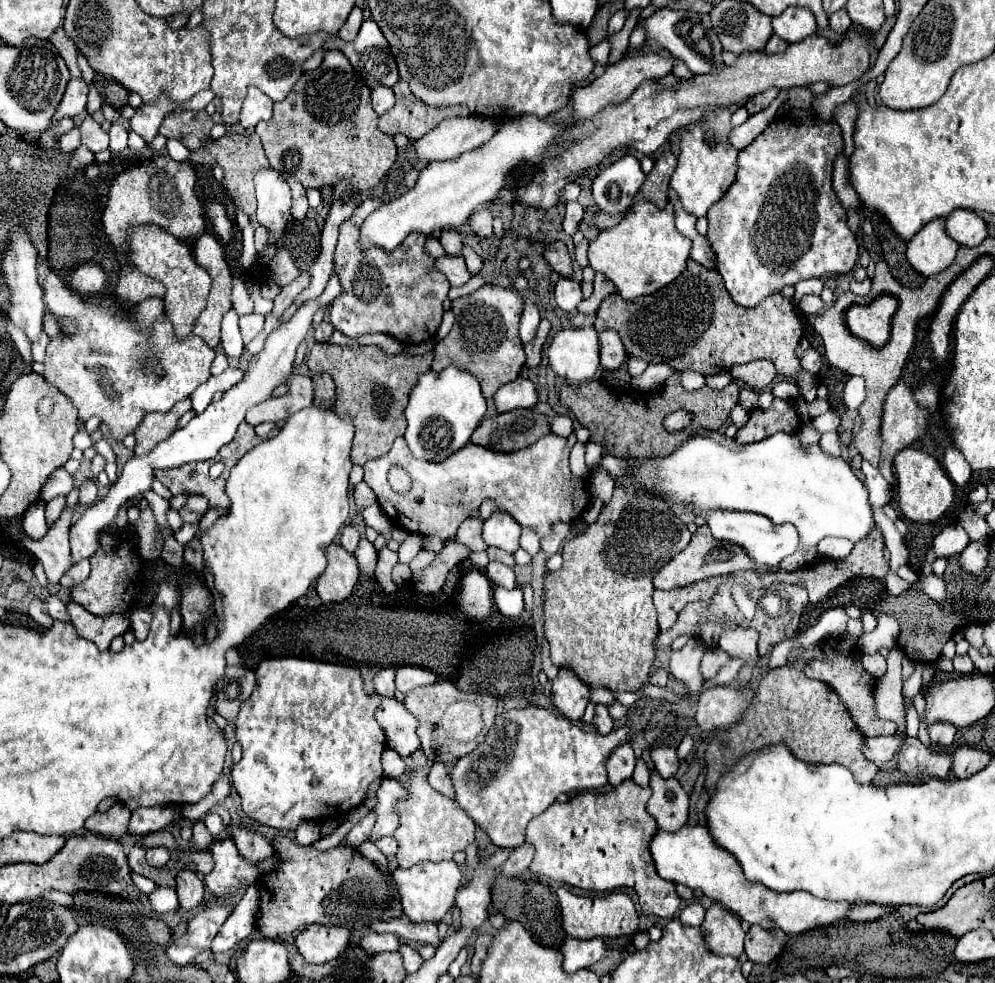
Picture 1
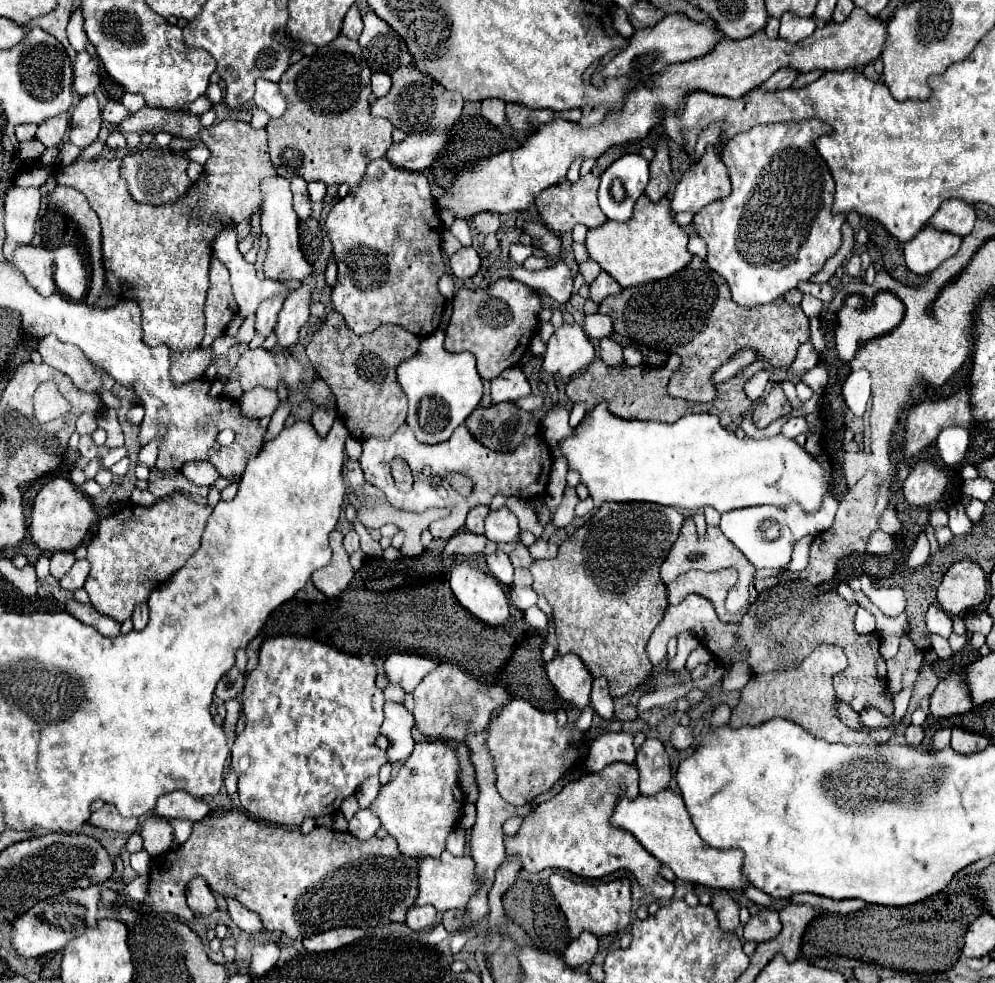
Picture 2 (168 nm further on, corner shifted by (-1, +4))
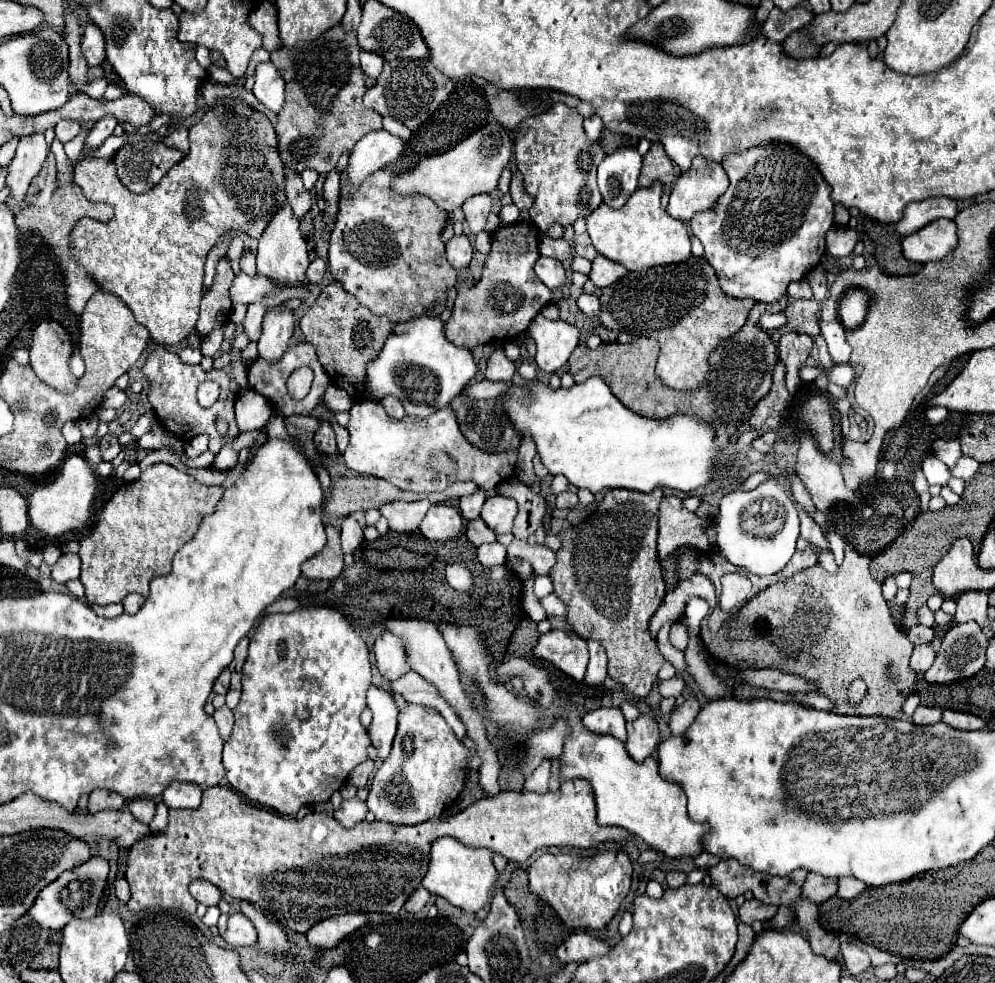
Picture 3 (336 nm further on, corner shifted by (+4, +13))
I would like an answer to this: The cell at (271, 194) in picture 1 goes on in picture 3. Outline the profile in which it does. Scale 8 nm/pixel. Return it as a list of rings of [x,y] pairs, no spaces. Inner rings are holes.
[[[283,205],[283,209],[271,219],[267,229],[263,231],[257,247],[257,273],[267,277],[269,281],[281,287],[305,287],[309,285],[305,271],[309,267],[307,245],[299,231],[299,219],[295,219],[291,205]]]

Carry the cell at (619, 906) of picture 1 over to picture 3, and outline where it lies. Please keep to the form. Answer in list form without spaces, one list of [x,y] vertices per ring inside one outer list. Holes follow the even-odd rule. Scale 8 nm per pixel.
[[[623,851],[579,857],[569,853],[543,853],[529,869],[529,891],[549,903],[569,929],[605,929],[629,893],[633,865]]]

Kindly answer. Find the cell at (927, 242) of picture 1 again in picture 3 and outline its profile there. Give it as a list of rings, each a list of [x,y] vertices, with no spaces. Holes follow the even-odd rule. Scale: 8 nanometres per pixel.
[[[937,219],[923,229],[903,237],[903,255],[907,261],[927,263],[943,259],[957,245],[957,225],[951,219]]]

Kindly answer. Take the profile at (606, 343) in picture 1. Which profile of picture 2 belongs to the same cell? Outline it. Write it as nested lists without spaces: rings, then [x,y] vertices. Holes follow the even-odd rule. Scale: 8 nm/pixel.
[[[592,314],[586,316],[584,320],[584,330],[590,338],[594,340],[602,340],[602,338],[610,338],[614,328],[612,328],[612,320],[606,314]]]

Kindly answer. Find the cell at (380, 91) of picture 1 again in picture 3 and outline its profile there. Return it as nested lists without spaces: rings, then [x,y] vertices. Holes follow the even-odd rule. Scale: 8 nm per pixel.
[[[361,51],[361,69],[369,77],[379,77],[383,69],[383,57],[373,51]]]

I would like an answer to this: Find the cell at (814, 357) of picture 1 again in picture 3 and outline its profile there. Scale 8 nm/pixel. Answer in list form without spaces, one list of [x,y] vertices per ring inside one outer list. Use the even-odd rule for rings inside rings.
[[[787,331],[781,335],[779,339],[779,361],[785,365],[787,375],[787,391],[797,393],[799,389],[799,369],[805,363],[805,359],[809,357],[813,347],[813,339],[805,333],[795,333],[795,331]]]

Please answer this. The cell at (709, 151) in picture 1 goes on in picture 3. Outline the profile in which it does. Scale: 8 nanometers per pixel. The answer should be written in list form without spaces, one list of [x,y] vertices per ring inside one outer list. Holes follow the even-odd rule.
[[[695,157],[691,169],[677,179],[669,197],[667,213],[673,219],[689,221],[695,213],[711,209],[727,187],[729,179],[721,163]]]

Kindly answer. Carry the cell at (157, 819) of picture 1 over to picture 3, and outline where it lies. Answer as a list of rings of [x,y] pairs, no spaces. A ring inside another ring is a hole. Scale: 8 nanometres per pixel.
[[[171,783],[161,799],[169,809],[195,809],[201,803],[201,787],[193,783]]]

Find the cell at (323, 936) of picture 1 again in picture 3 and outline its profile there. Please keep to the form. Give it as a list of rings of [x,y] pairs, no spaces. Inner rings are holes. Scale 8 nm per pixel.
[[[365,913],[335,915],[331,919],[317,923],[315,927],[311,927],[311,931],[307,933],[307,941],[319,949],[333,949],[335,943],[339,943],[341,939],[345,939],[353,931],[361,929],[365,923],[367,923]]]

